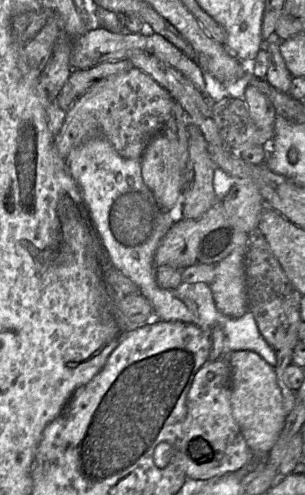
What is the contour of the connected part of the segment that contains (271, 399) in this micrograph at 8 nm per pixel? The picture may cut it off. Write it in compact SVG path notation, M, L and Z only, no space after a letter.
M234 351L225 356L231 368L231 405L234 419L251 451L270 453L287 417L275 369L252 351Z

